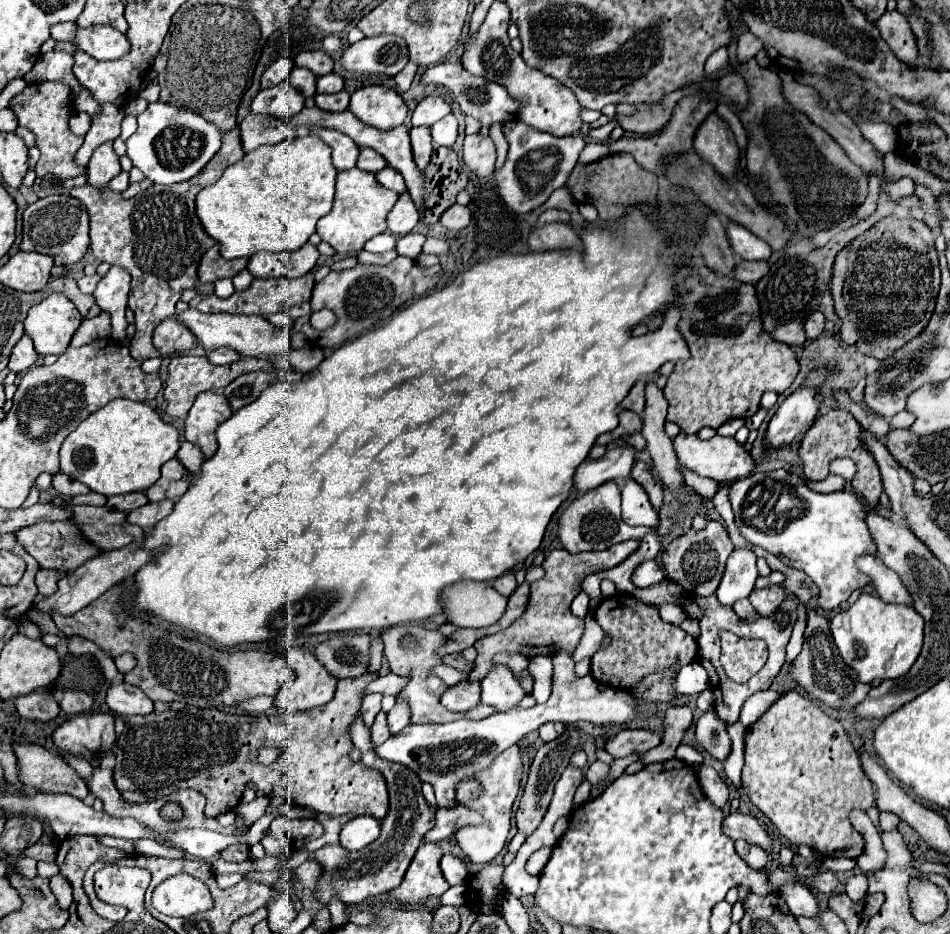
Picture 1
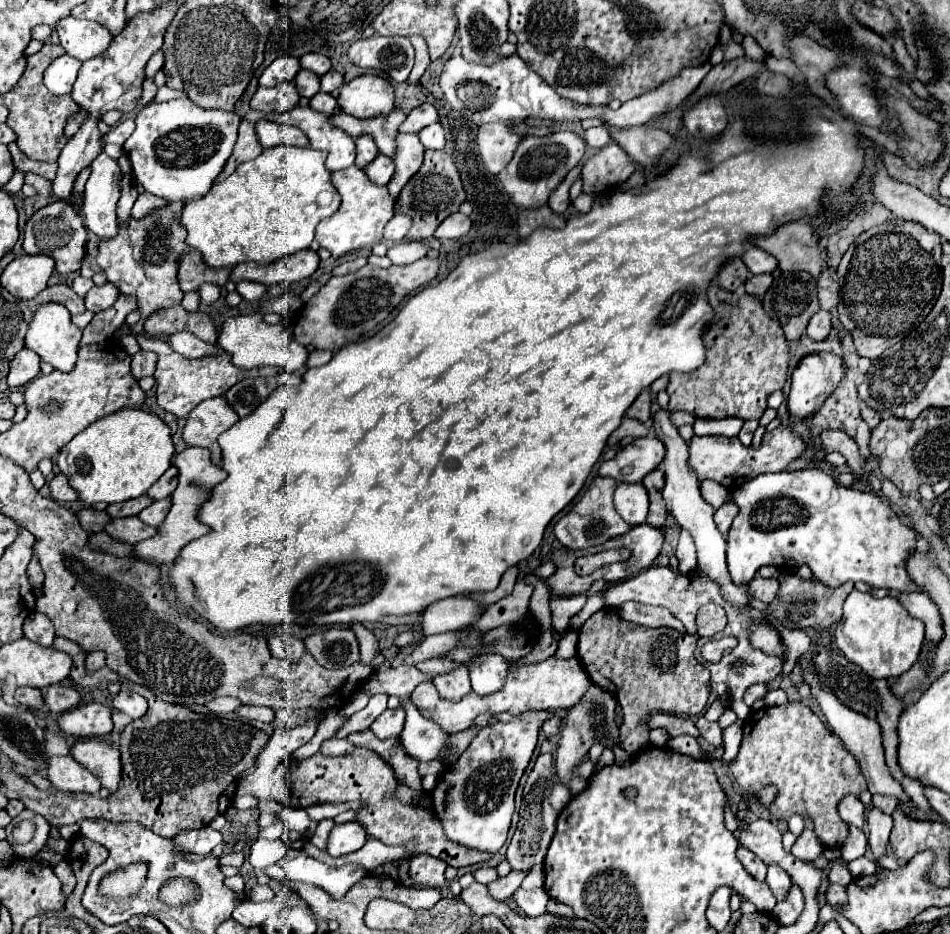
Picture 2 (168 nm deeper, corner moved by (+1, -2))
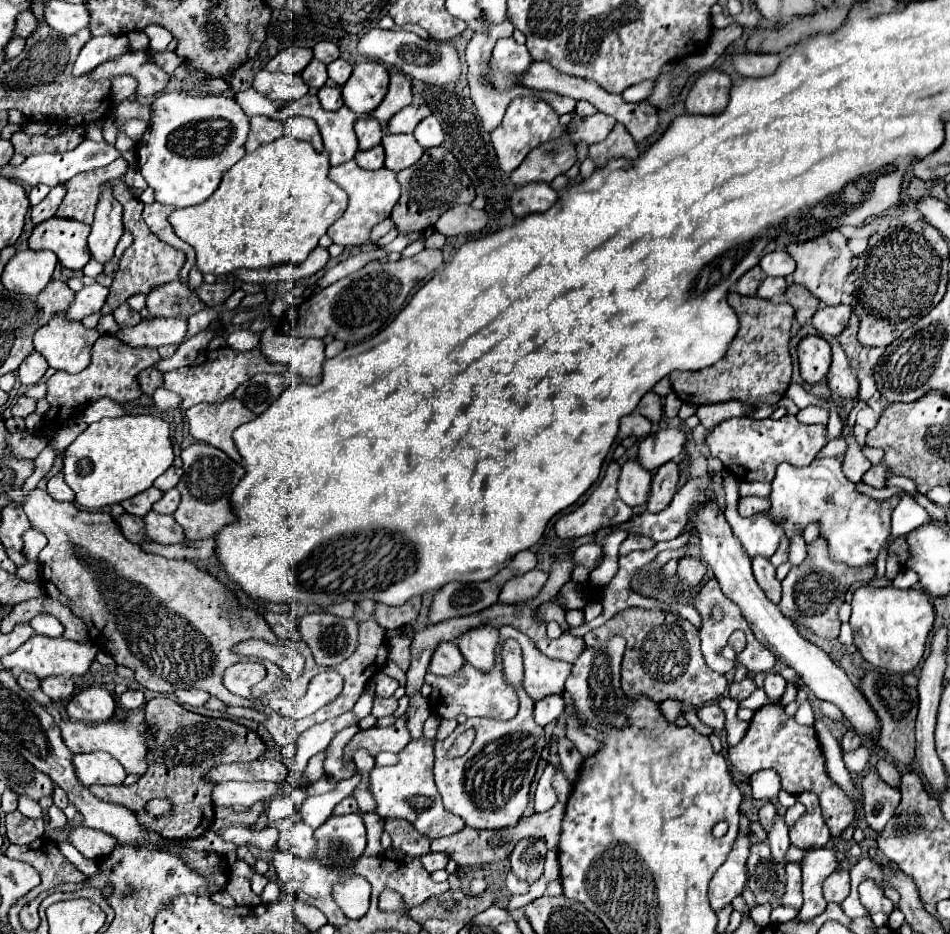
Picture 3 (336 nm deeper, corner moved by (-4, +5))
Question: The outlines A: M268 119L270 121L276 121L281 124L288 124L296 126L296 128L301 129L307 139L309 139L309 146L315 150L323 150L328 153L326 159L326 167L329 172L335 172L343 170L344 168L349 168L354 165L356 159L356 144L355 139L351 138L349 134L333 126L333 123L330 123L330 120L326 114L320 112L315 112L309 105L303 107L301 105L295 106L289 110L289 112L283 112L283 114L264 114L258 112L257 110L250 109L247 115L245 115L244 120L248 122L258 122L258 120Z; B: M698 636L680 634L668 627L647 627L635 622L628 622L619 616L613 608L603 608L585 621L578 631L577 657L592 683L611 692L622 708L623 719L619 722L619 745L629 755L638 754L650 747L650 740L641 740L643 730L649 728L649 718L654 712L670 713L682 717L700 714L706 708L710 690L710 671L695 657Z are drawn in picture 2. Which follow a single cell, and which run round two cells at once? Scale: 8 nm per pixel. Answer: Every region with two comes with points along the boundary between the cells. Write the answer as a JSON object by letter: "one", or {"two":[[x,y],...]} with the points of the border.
{"A":"one","B":"one"}

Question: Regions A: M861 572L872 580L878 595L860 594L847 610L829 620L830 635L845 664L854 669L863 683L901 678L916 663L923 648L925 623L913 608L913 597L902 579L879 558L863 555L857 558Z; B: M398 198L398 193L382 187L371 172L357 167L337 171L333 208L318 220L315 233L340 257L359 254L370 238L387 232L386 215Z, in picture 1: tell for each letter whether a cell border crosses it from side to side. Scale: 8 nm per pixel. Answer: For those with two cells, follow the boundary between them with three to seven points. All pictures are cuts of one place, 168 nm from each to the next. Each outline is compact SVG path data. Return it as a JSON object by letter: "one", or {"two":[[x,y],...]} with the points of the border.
{"A":{"two":[[878,594],[885,601],[912,606]]},"B":"one"}

